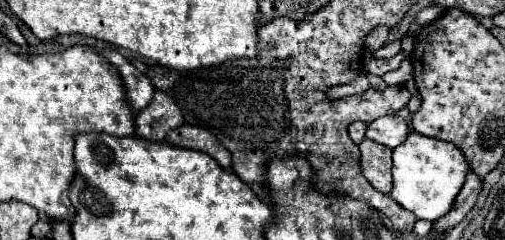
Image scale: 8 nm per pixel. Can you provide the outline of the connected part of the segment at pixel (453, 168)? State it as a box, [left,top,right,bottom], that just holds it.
[390,132,468,220]

